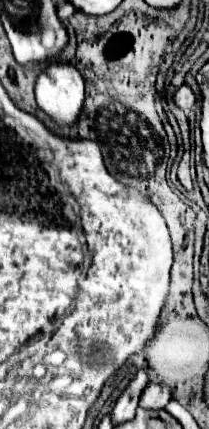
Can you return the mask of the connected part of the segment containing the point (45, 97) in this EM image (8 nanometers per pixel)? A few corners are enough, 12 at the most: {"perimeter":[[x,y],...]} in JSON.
{"perimeter":[[52,63],[36,81],[38,107],[72,127],[84,105],[84,79]]}

